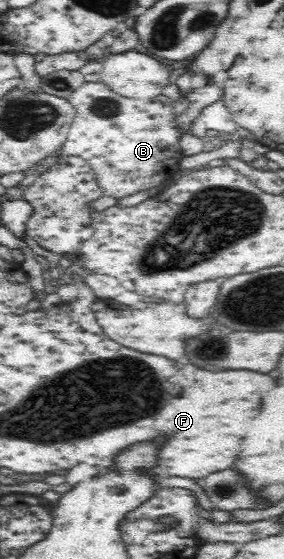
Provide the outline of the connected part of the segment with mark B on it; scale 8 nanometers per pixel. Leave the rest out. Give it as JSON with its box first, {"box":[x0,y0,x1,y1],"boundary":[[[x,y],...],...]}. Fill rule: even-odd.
{"box":[62,81,184,197],"boundary":[[[84,81],[71,90],[67,100],[74,106],[76,119],[70,125],[68,139],[62,145],[62,153],[79,155],[86,160],[106,195],[124,197],[152,185],[160,186],[166,179],[180,173],[178,164],[184,156],[180,147],[182,134],[174,126],[176,118],[171,112],[172,99],[164,94],[145,99],[122,97],[107,88],[102,81]]]}

